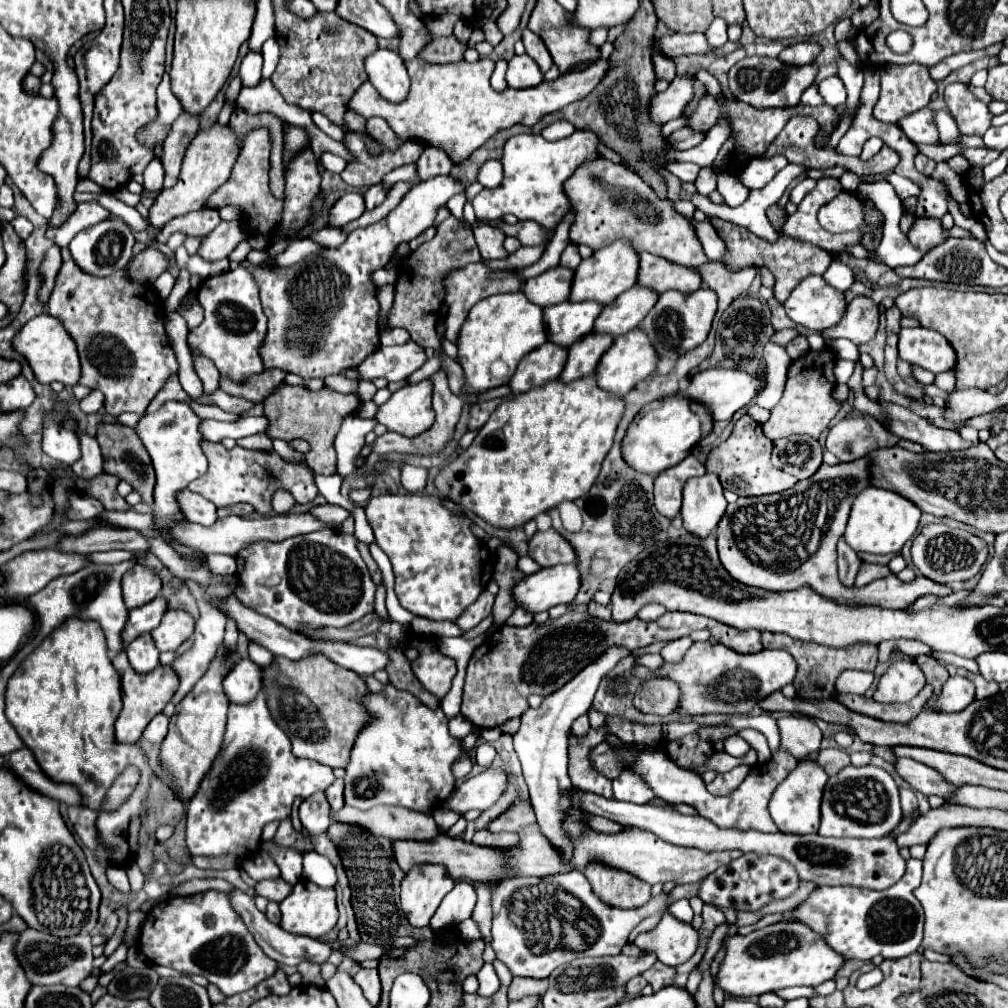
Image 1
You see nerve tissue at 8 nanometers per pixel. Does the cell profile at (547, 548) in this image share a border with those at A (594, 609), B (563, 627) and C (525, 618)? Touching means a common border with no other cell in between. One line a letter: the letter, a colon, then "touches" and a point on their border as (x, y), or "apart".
A: apart
B: apart
C: apart

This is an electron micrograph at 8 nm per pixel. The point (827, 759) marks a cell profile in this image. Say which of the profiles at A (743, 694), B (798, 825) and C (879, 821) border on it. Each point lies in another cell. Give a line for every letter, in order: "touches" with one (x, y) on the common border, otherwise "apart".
A: apart
B: touches (822, 767)
C: touches (839, 771)

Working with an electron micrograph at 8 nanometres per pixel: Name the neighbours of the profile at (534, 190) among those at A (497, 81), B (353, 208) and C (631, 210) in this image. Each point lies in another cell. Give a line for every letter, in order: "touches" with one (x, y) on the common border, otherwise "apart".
A: apart
B: apart
C: touches (570, 178)

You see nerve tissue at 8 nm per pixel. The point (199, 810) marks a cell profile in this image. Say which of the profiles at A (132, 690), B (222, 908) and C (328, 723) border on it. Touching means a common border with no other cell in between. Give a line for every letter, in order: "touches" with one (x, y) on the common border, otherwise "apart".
A: apart
B: apart
C: touches (288, 736)

